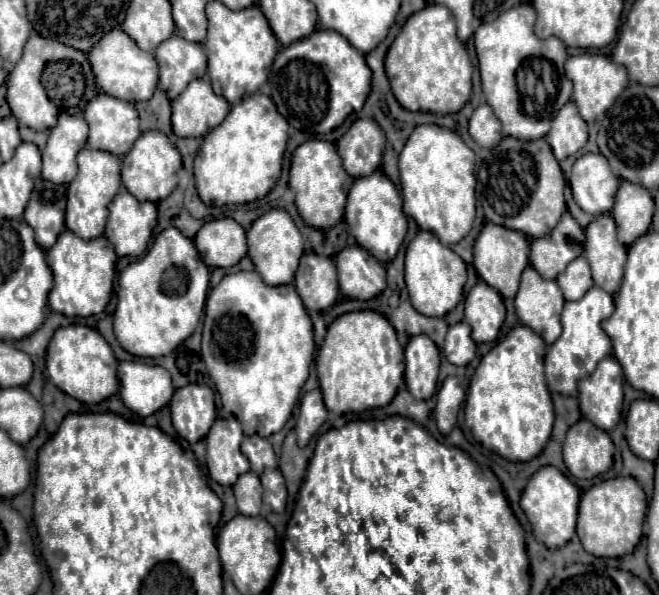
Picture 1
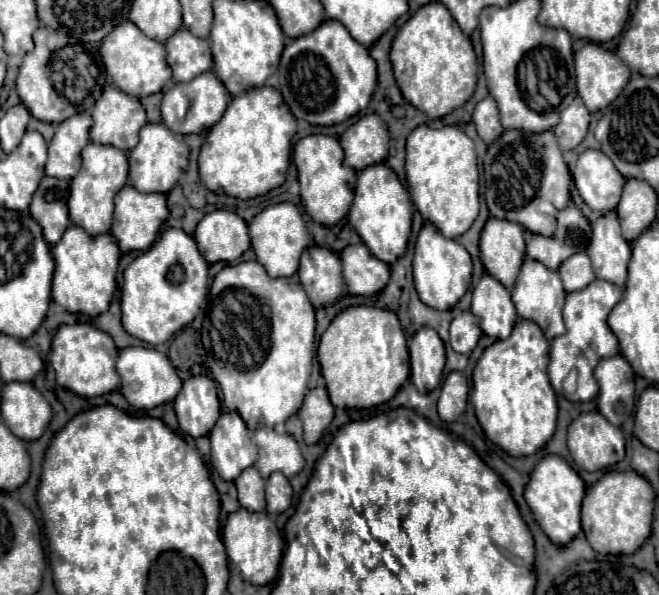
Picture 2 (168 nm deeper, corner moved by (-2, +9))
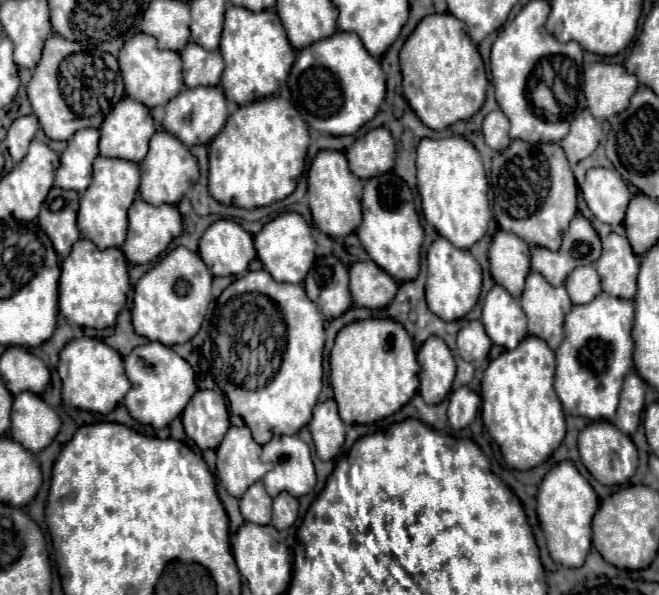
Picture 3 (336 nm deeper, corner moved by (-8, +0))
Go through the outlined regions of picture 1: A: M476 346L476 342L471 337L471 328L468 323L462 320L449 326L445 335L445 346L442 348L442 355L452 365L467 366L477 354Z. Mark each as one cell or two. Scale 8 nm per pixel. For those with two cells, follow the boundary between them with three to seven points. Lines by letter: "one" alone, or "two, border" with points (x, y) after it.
A: one

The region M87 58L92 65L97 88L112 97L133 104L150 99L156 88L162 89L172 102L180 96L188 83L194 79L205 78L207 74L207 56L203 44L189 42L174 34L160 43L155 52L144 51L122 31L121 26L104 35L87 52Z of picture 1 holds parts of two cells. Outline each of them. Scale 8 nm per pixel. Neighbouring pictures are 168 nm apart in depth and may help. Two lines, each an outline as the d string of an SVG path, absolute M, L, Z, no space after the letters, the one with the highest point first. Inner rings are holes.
M121 26L111 29L87 52L87 58L92 65L92 73L96 78L97 88L117 99L135 104L137 101L147 101L157 88L159 68L155 52L141 50L140 47L122 31Z
M178 34L160 43L155 50L159 68L157 88L166 93L170 102L184 91L194 79L205 78L207 56L204 45L189 42Z

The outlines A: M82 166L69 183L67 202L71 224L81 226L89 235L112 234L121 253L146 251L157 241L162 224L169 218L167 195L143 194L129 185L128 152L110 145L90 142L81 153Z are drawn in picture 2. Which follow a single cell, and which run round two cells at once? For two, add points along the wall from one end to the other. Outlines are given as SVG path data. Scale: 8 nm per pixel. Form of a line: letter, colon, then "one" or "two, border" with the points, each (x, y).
A: two, border (127, 184), (114, 196), (110, 232)

